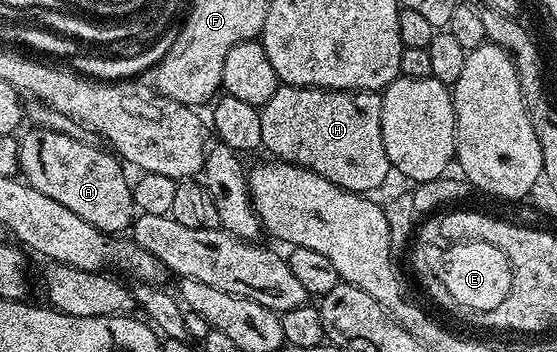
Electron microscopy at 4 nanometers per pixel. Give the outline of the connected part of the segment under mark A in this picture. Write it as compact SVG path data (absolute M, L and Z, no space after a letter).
M35 127L30 131L32 133L25 134L19 141L19 172L22 180L37 191L41 191L41 195L49 195L49 199L57 199L61 207L69 207L73 215L81 215L85 223L97 227L103 233L119 235L124 232L122 229L132 228L137 216L135 200L131 194L132 182L129 177L127 181L126 175L123 174L124 166L114 152L106 148L98 149L97 146L90 145L90 140L61 135L52 129Z

